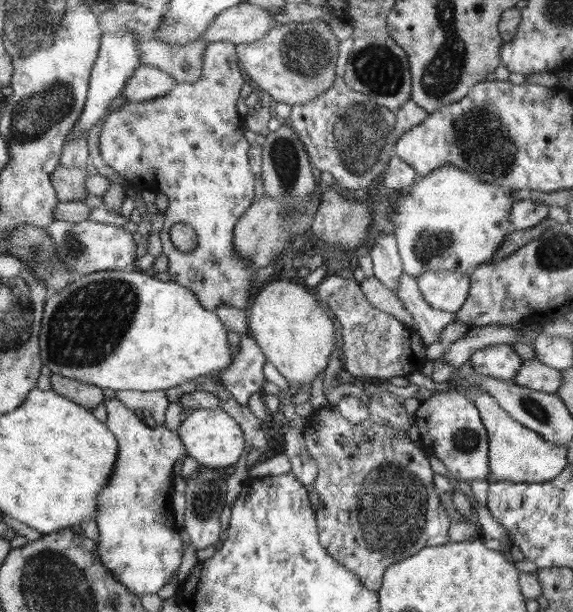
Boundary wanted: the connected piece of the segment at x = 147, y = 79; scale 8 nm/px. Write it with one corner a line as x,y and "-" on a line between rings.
141,65
127,79
123,94
127,102
152,101
155,97
167,95
175,87
175,78
151,65

